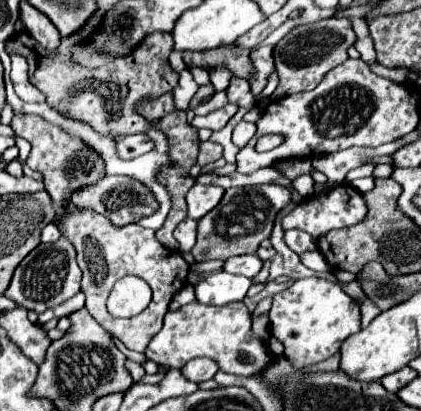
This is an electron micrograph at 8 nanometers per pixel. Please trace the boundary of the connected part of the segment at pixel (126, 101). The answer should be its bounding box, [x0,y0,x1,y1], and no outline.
[29,33,177,135]

